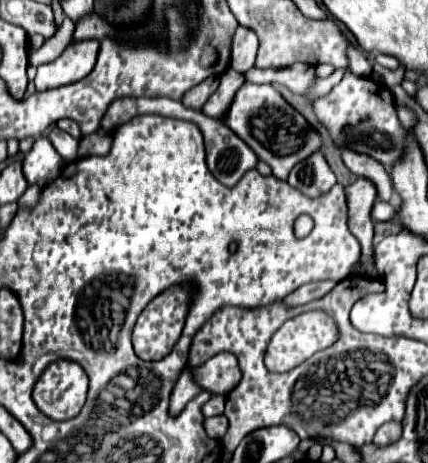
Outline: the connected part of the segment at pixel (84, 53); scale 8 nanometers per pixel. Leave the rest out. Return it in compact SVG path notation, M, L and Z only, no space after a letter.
M97 39L73 41L55 61L37 67L35 87L37 91L63 87L67 83L83 79L95 65L99 53Z

